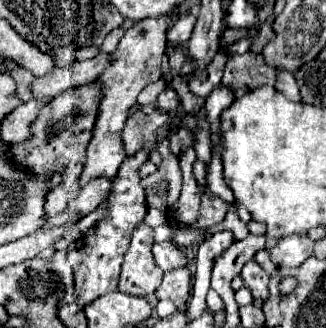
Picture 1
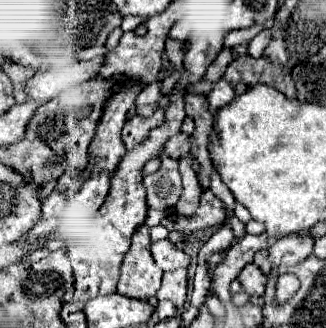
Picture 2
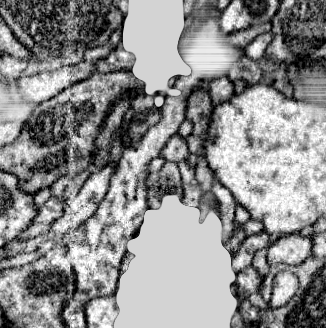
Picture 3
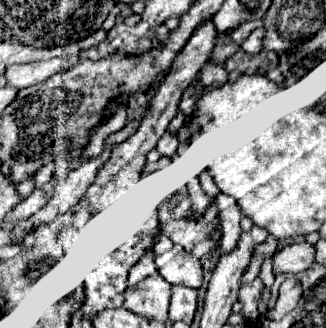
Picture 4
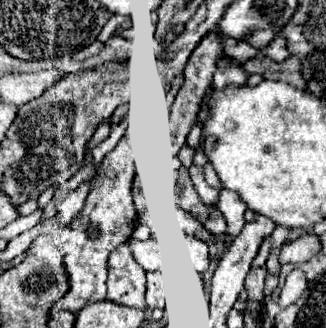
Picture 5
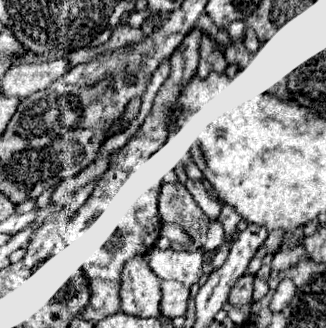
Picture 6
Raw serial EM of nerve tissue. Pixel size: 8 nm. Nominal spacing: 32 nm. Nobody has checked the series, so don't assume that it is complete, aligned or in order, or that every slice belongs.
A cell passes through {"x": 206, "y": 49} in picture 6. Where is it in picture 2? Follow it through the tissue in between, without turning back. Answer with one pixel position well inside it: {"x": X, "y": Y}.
{"x": 222, "y": 94}

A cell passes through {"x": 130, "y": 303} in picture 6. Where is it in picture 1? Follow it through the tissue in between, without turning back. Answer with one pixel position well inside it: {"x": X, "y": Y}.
{"x": 141, "y": 276}

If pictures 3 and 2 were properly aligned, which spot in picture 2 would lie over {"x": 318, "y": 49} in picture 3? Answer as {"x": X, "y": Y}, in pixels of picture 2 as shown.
{"x": 318, "y": 49}

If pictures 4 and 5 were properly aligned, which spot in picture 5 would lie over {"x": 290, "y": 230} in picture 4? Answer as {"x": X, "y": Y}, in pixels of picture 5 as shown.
{"x": 298, "y": 222}

